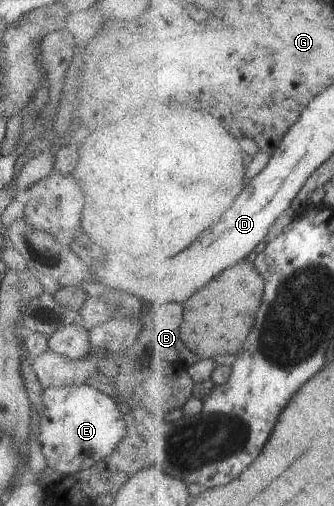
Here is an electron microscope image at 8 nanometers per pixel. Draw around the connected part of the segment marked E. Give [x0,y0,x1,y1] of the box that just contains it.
[38,386,129,476]

